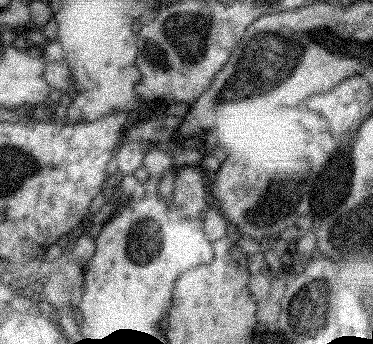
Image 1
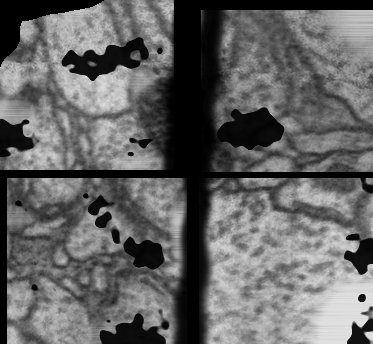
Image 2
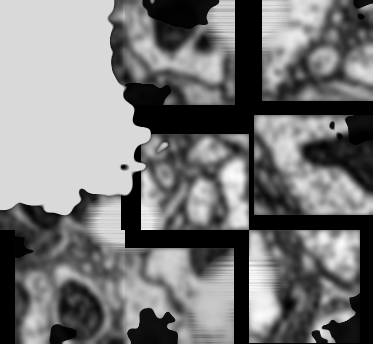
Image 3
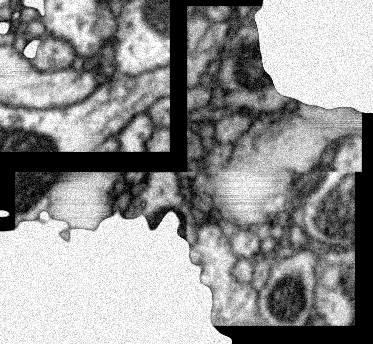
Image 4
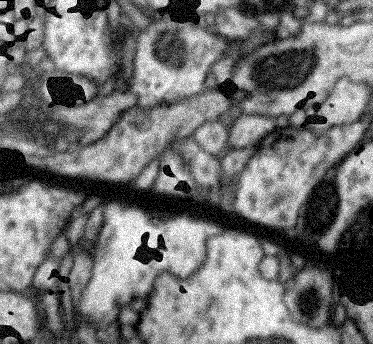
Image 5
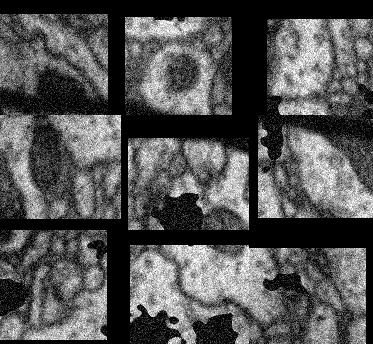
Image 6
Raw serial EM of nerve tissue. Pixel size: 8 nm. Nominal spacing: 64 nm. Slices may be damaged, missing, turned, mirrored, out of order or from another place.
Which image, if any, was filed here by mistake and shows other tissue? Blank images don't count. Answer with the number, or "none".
2

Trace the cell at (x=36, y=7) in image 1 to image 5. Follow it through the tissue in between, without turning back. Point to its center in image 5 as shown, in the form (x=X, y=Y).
(x=23, y=1)

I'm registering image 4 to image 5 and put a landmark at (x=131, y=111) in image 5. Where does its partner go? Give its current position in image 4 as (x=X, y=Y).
(x=118, y=76)

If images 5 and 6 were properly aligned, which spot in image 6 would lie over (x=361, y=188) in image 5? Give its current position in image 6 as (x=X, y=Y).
(x=7, y=136)

